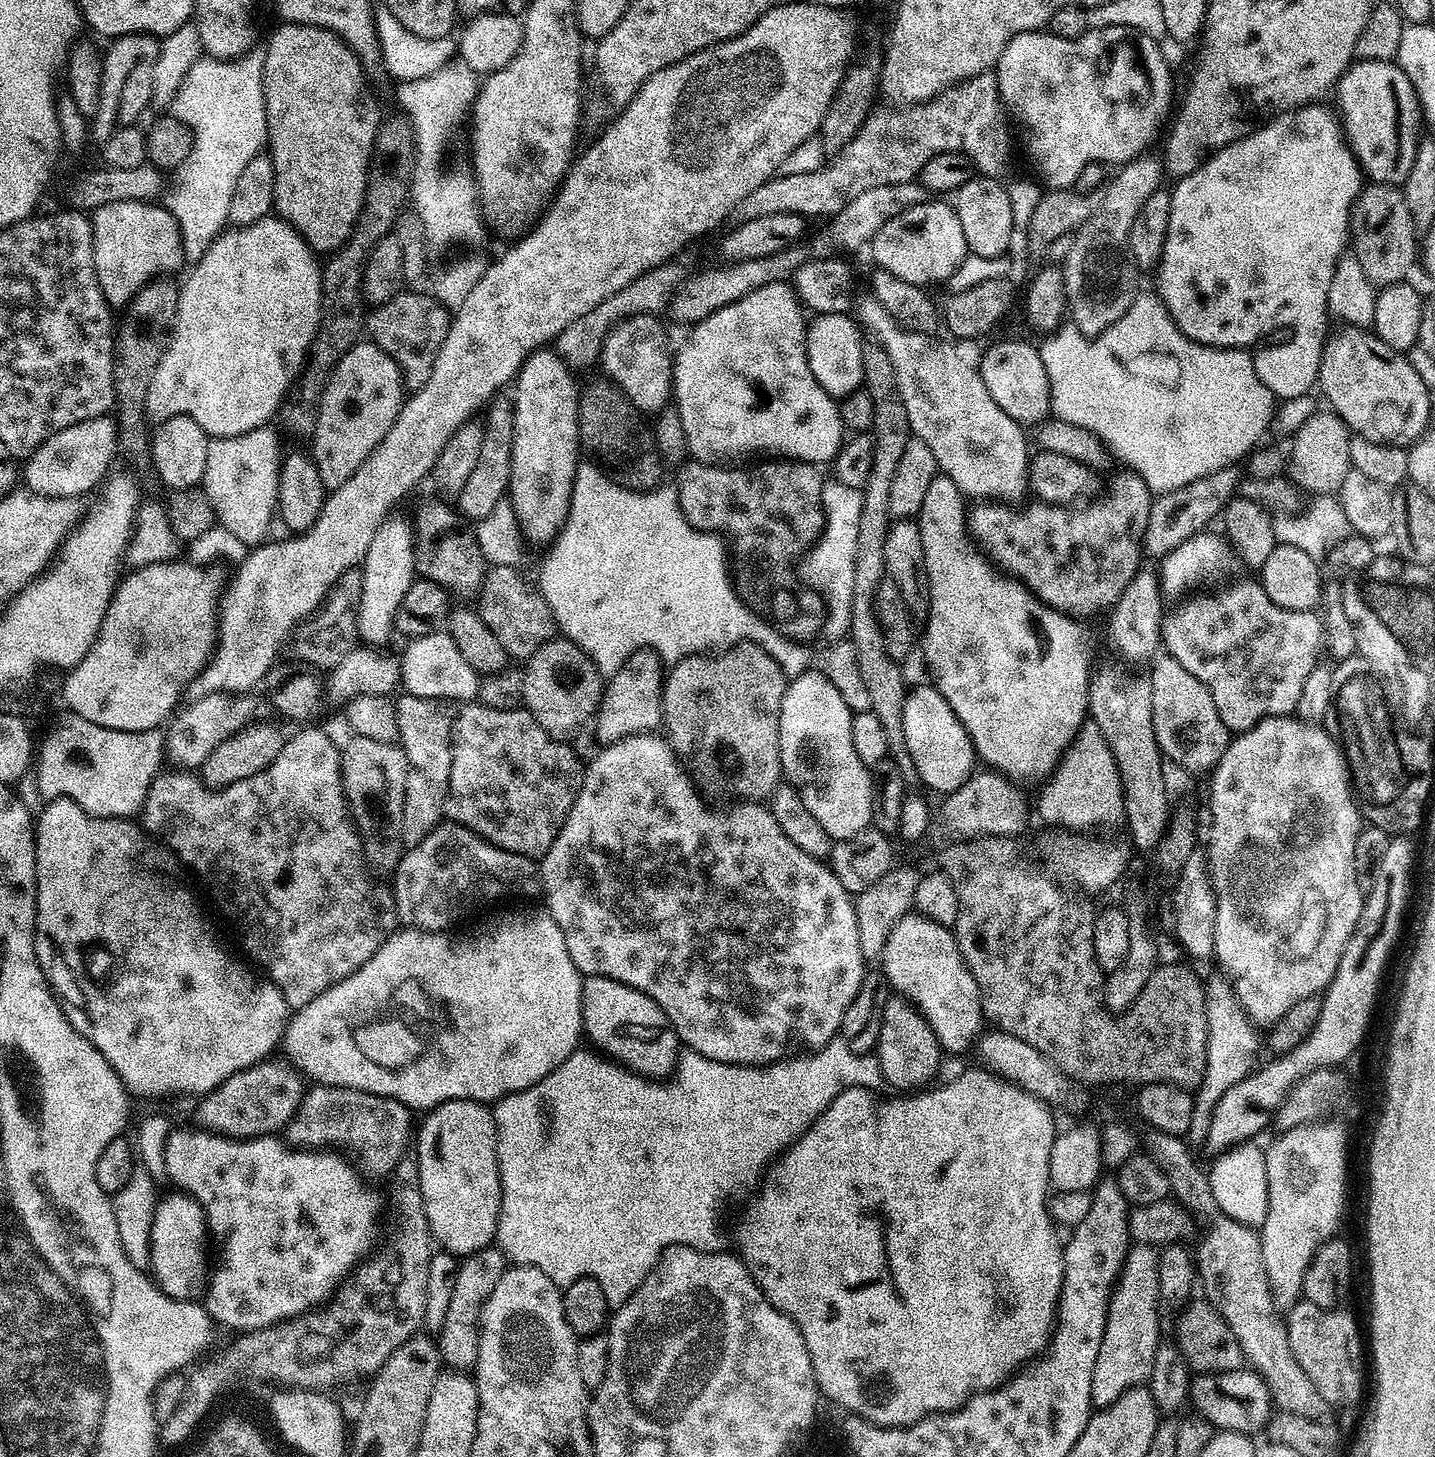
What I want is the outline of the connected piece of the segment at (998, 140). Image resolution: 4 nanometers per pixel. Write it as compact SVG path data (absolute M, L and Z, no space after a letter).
M992 70L980 72L977 76L971 76L965 80L958 80L955 84L951 84L949 88L943 88L939 94L933 96L930 100L923 100L921 104L905 104L903 106L884 106L881 110L873 111L872 115L866 118L866 122L858 130L858 134L850 143L841 151L835 153L823 166L818 170L810 170L810 174L777 174L771 180L767 180L762 186L758 186L758 190L754 190L746 198L742 198L742 202L738 202L736 207L732 209L730 216L733 221L749 220L750 218L762 218L762 214L778 214L779 212L798 212L805 218L811 216L824 216L823 218L831 218L844 209L854 198L858 198L858 194L862 194L862 190L870 190L874 186L886 186L894 182L906 183L915 181L919 177L922 166L930 158L934 158L934 154L942 154L943 152L965 152L971 157L973 165L983 175L1003 177L1004 171L1012 164L1012 132L1008 129L1010 125L1010 117L1005 109L1004 104L1000 101L1000 91L998 90L998 82L996 81L996 73Z

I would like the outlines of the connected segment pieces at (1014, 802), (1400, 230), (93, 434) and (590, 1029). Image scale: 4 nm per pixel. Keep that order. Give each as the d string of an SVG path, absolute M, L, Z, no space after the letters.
M995 770L977 771L958 790L943 797L944 805L938 808L938 824L957 841L974 840L978 836L1019 837L1019 832L1028 824L1030 800L1019 792L1017 785L1007 776Z
M1368 182L1361 187L1359 196L1352 201L1350 248L1362 262L1366 278L1377 289L1399 284L1407 277L1404 275L1418 260L1418 229L1404 193L1397 185Z
M111 415L90 418L86 422L78 422L74 426L66 426L66 430L58 430L46 442L37 446L36 451L27 457L22 468L22 480L27 491L37 492L43 496L67 496L84 498L93 488L101 487L102 481L109 475L108 467L112 459L118 456L117 423Z
M589 976L582 986L583 1035L592 1039L591 1047L611 1058L615 1063L631 1072L649 1078L664 1078L676 1066L678 1055L678 1037L666 1014L646 994L626 986L622 982L607 980L604 976Z

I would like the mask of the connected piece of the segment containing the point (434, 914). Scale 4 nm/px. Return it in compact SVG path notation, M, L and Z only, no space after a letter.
M451 822L437 824L429 836L422 838L422 842L411 845L400 857L394 879L396 881L391 881L390 887L396 897L397 921L410 928L421 928L423 932L447 933L451 924L458 923L463 916L470 915L483 904L492 904L507 896L532 896L535 892L537 895L541 891L537 865L529 857L502 850L461 824Z

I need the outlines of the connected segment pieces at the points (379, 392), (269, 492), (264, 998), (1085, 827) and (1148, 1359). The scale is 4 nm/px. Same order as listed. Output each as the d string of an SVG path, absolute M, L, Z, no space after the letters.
M357 342L338 362L338 366L330 374L328 385L320 399L320 413L316 419L316 431L311 437L310 455L316 462L316 468L325 489L340 488L366 462L366 458L390 434L390 426L394 426L394 418L398 418L400 407L404 405L406 389L404 378L400 375L400 367L377 344Z
M272 426L255 428L241 436L209 439L206 474L202 491L216 515L216 524L230 531L247 546L259 546L269 539L268 527L277 515L276 499L280 477L280 440Z
M49 799L39 809L34 820L36 833L36 960L44 977L52 986L60 1009L66 1018L82 1033L93 1046L110 1062L110 1066L120 1075L121 1082L133 1097L168 1096L171 1092L181 1092L184 1096L199 1098L217 1088L235 1072L252 1068L262 1060L267 1060L277 1051L285 1027L290 1019L290 1009L278 986L267 978L259 978L247 968L247 963L239 964L222 945L216 941L216 932L204 917L204 908L196 901L196 896L172 873L173 861L169 853L159 843L146 838L139 823L131 819L94 817L84 812L82 806L68 799Z
M1091 718L1085 720L1078 730L1075 740L1064 751L1064 756L1056 766L1055 772L1048 777L1040 792L1040 801L1035 801L1034 812L1040 815L1044 824L1052 824L1053 829L1067 830L1077 834L1092 834L1095 828L1112 828L1124 819L1124 787L1120 781L1120 771L1116 765L1110 746L1102 738L1102 730Z
M1132 1246L1128 1249L1120 1279L1108 1299L1106 1330L1102 1334L1102 1346L1098 1346L1098 1362L1094 1362L1092 1402L1097 1409L1109 1408L1124 1392L1141 1387L1152 1372L1154 1354L1161 1339L1156 1329L1156 1308L1160 1294L1157 1259L1155 1248Z

